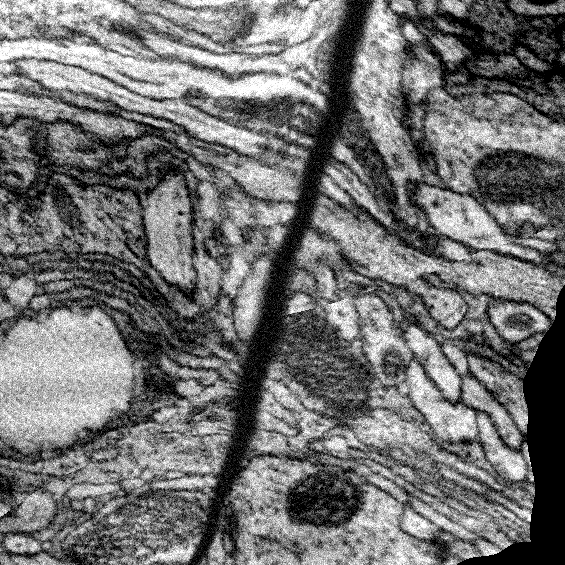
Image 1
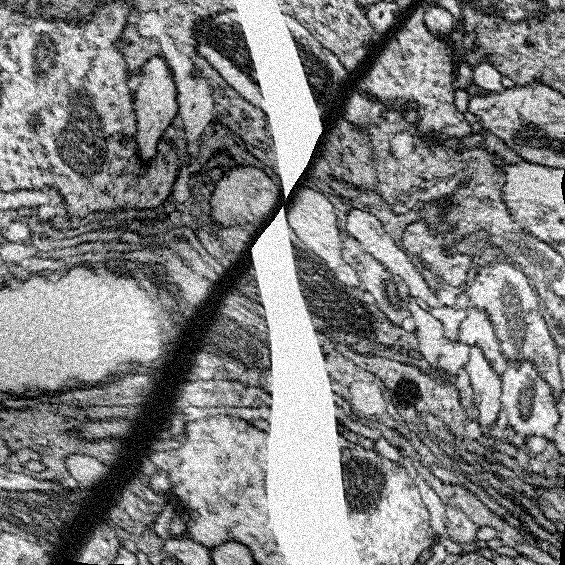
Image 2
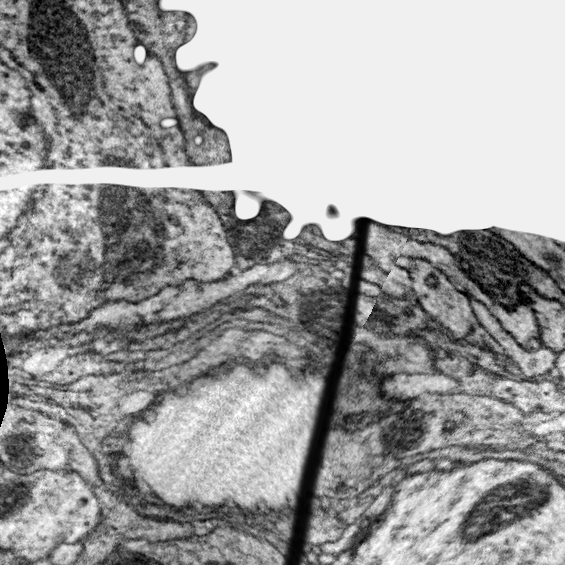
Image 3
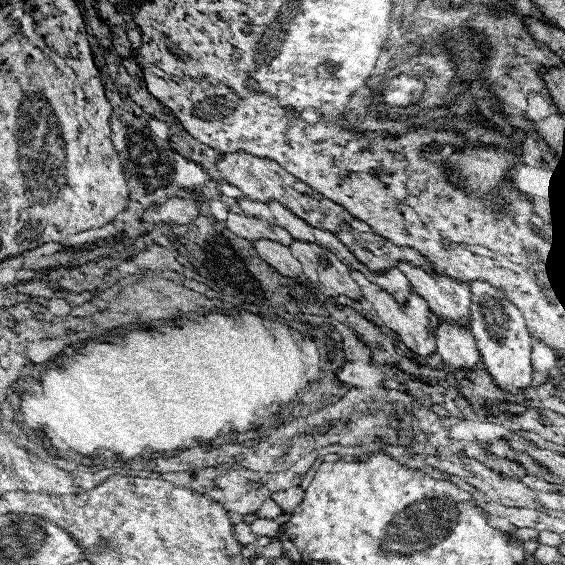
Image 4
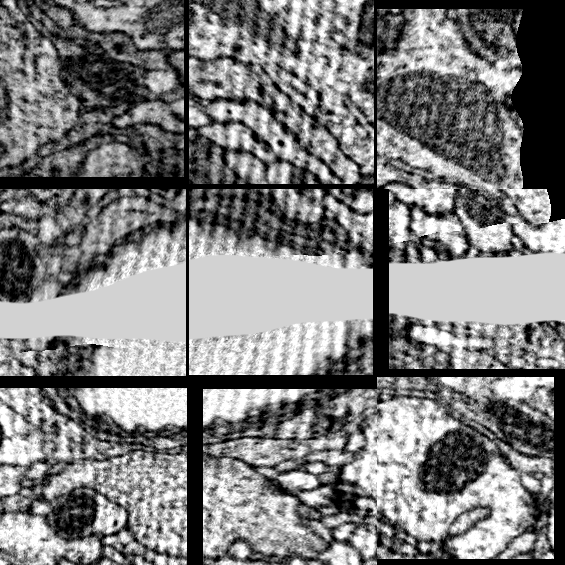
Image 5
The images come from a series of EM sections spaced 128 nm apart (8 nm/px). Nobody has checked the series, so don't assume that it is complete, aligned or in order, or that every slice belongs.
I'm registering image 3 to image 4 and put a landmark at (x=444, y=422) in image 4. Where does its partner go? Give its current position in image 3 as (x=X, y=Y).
(x=556, y=412)

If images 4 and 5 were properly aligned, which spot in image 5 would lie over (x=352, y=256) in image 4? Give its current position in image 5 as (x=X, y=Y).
(x=332, y=195)

